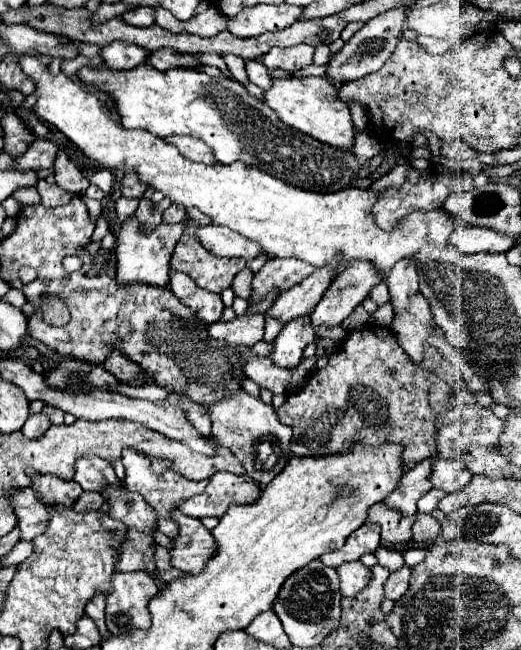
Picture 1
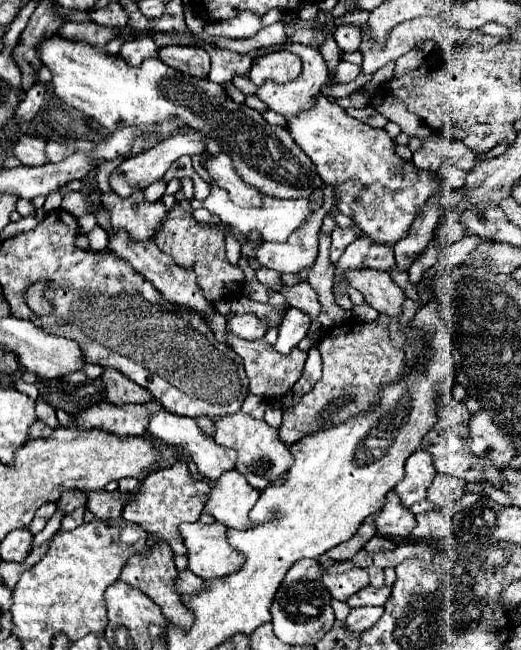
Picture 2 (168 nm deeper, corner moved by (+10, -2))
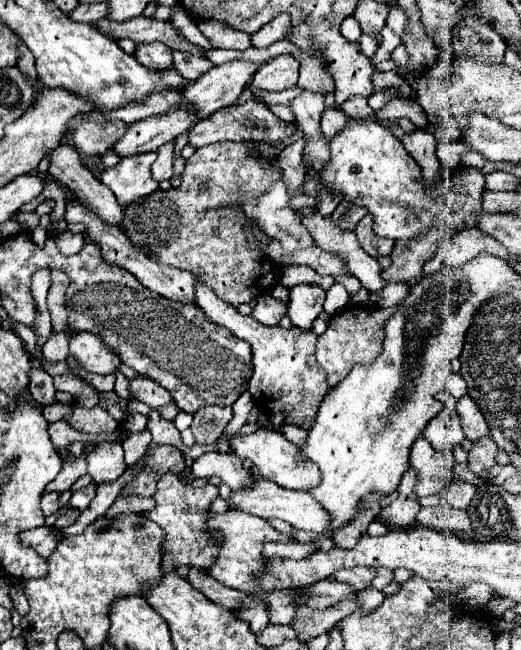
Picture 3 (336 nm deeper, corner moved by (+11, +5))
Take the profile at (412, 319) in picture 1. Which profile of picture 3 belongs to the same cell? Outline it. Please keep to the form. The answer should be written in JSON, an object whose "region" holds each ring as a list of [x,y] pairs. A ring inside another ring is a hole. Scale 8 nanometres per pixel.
{"region":[[[313,210],[311,214],[303,216],[303,226],[311,232],[315,244],[323,248],[325,252],[337,254],[347,262],[349,274],[359,278],[361,284],[369,292],[377,292],[383,288],[381,268],[375,258],[371,258],[357,242],[357,236],[353,230],[341,232],[337,224],[333,224],[331,216],[321,216],[319,210]]]}

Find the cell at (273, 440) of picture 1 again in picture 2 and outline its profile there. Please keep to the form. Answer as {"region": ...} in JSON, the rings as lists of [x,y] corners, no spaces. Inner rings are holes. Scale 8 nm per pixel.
{"region":[[[242,411],[232,413],[232,415],[222,415],[214,421],[214,441],[236,451],[236,455],[238,455],[236,471],[240,475],[244,475],[246,481],[258,491],[264,491],[268,487],[268,483],[272,483],[282,473],[286,473],[286,469],[292,463],[292,455],[290,455],[288,447],[278,439],[278,431],[274,427],[270,427],[264,419],[256,419]]]}

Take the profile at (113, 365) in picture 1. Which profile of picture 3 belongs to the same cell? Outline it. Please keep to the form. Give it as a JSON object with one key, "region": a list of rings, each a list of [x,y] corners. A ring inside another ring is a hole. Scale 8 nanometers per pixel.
{"region":[[[135,378],[129,382],[129,392],[135,400],[145,402],[149,408],[165,408],[169,404],[173,404],[171,394],[161,388],[157,382],[149,380],[149,378]]]}

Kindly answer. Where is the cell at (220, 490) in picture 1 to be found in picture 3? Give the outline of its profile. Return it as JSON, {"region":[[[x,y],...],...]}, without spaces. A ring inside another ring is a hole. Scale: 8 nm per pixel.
{"region":[[[253,478],[253,488],[245,490],[245,492],[231,494],[231,502],[239,510],[255,514],[255,516],[259,516],[263,520],[281,518],[281,520],[289,522],[293,528],[297,528],[297,530],[309,530],[309,532],[319,532],[319,534],[329,532],[329,514],[325,512],[325,508],[321,508],[321,504],[317,504],[317,500],[313,500],[313,496],[309,492],[287,490],[287,488],[279,488],[277,484],[273,484],[269,480]]]}

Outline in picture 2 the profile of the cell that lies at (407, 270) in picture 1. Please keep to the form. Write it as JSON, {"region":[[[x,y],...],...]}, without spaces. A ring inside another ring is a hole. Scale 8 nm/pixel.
{"region":[[[442,191],[430,199],[426,209],[412,223],[408,235],[404,239],[400,239],[398,243],[394,243],[394,251],[396,251],[394,269],[396,271],[408,271],[410,265],[414,263],[414,259],[418,257],[418,253],[422,253],[426,249],[426,245],[434,239],[434,229],[440,219],[440,195],[442,195]]]}

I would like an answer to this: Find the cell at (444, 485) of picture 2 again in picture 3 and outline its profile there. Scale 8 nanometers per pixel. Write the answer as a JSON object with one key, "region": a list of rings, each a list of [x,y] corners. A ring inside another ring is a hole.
{"region":[[[453,476],[453,480],[451,480],[451,484],[441,492],[441,496],[443,498],[447,498],[447,502],[451,504],[451,506],[455,506],[455,508],[467,508],[469,506],[469,502],[471,502],[471,498],[475,496],[475,486],[473,484],[469,484],[469,482],[463,482],[463,480],[459,480],[459,478],[455,478]]]}

